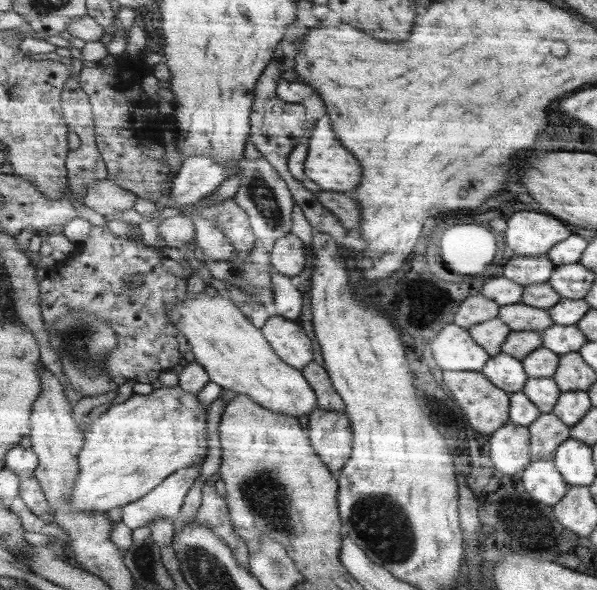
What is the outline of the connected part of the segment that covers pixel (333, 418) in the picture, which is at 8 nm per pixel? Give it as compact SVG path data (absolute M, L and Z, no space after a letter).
M316 407L309 418L307 431L317 455L333 471L343 469L354 445L354 429L347 413Z

